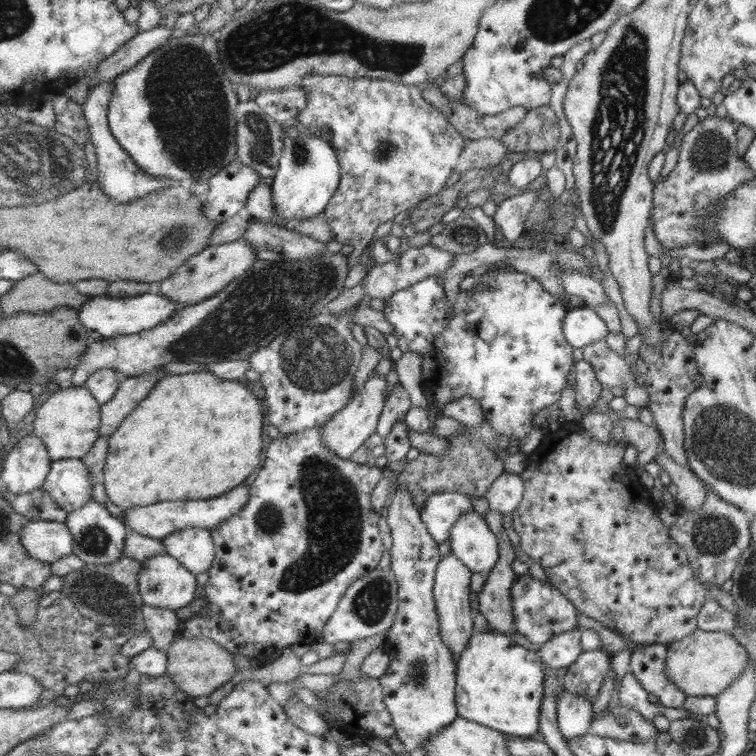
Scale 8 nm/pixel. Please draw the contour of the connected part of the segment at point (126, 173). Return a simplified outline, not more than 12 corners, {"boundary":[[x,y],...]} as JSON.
{"boundary":[[116,78],[88,93],[84,115],[98,182],[119,202],[176,184],[146,173],[110,130]]}

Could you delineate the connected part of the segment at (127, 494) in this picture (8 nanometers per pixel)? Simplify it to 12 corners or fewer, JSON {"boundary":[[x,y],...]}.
{"boundary":[[167,375],[109,437],[133,510],[225,495],[261,464],[241,380]]}

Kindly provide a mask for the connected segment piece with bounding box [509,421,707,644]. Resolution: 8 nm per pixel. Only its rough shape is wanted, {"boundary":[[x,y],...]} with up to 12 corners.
{"boundary":[[563,422],[526,455],[519,551],[635,644],[707,592],[624,448]]}

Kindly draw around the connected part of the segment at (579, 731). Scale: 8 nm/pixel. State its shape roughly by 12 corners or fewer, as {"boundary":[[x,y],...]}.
{"boundary":[[561,692],[556,721],[564,741],[589,732],[592,704]]}

